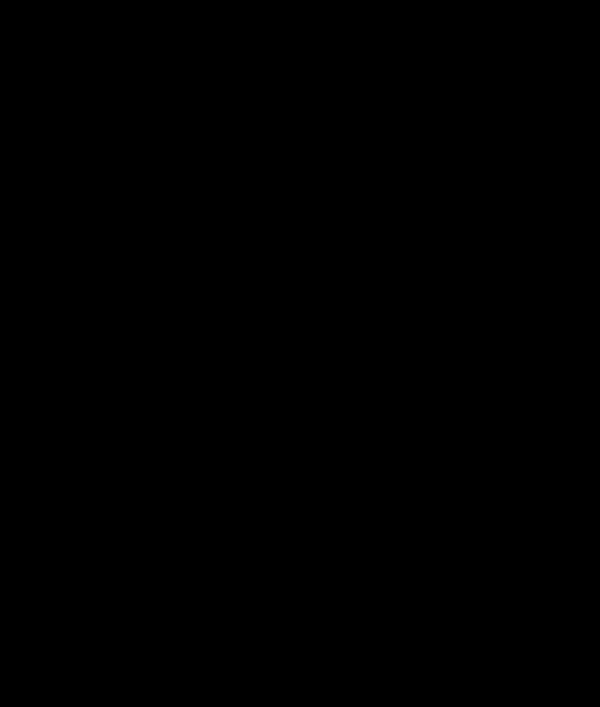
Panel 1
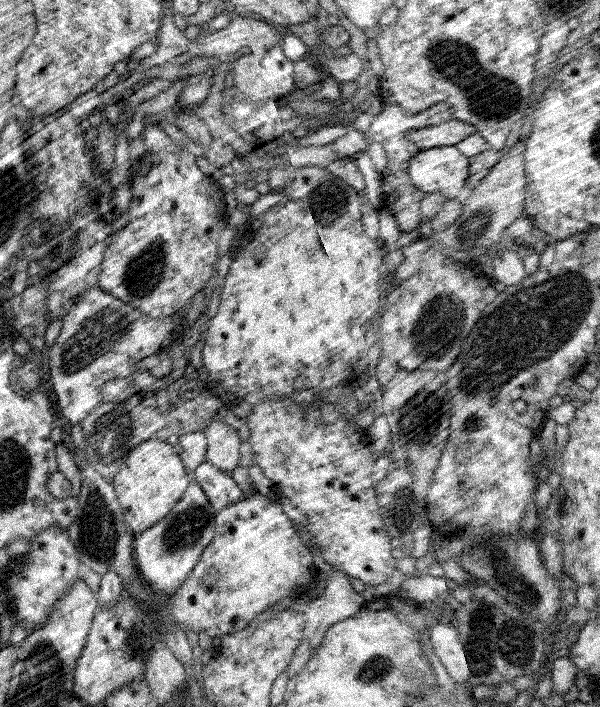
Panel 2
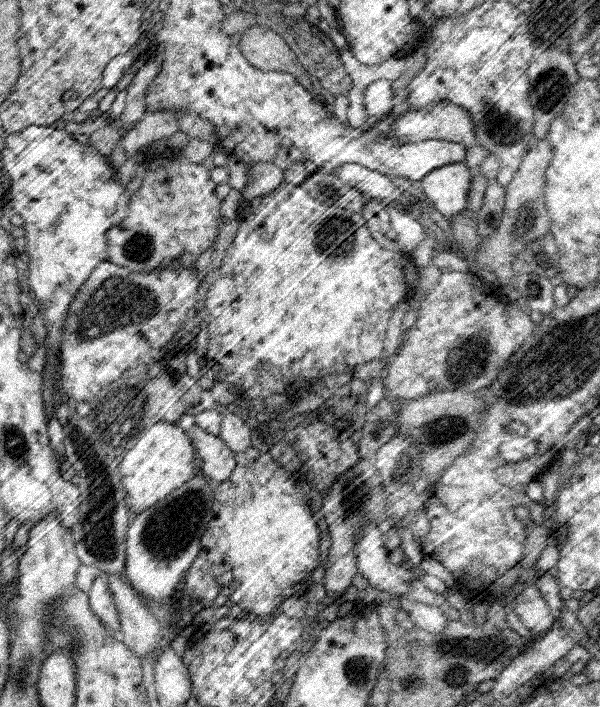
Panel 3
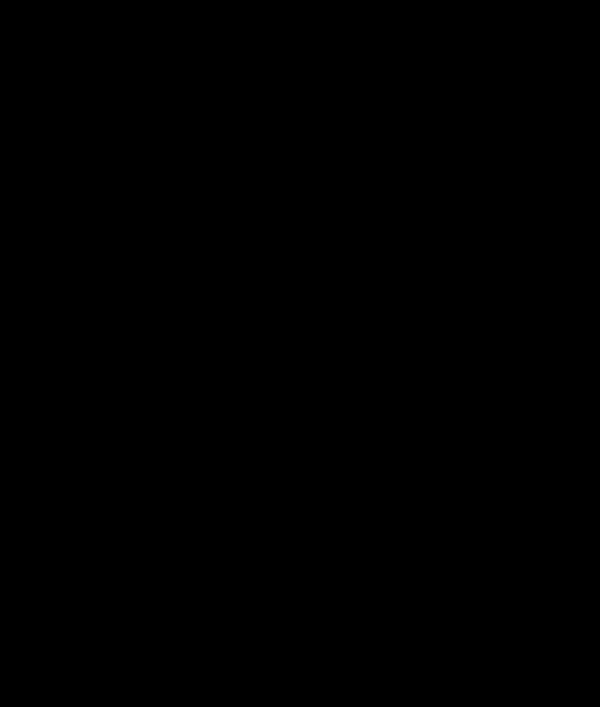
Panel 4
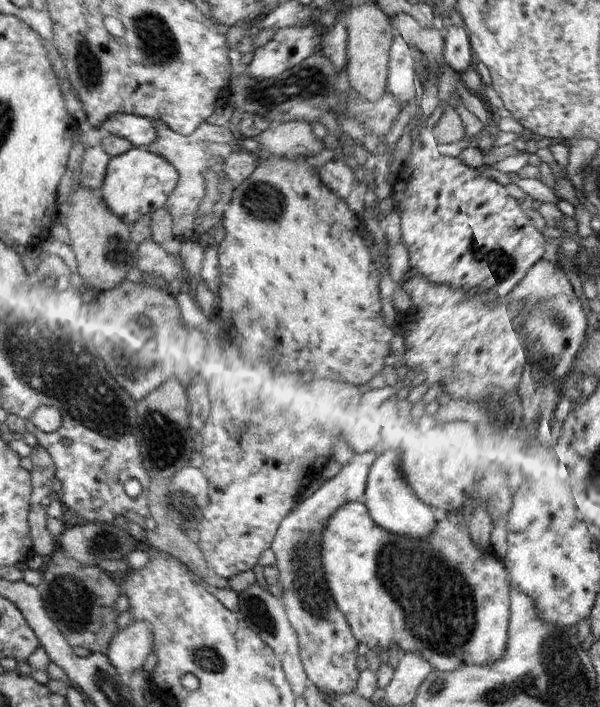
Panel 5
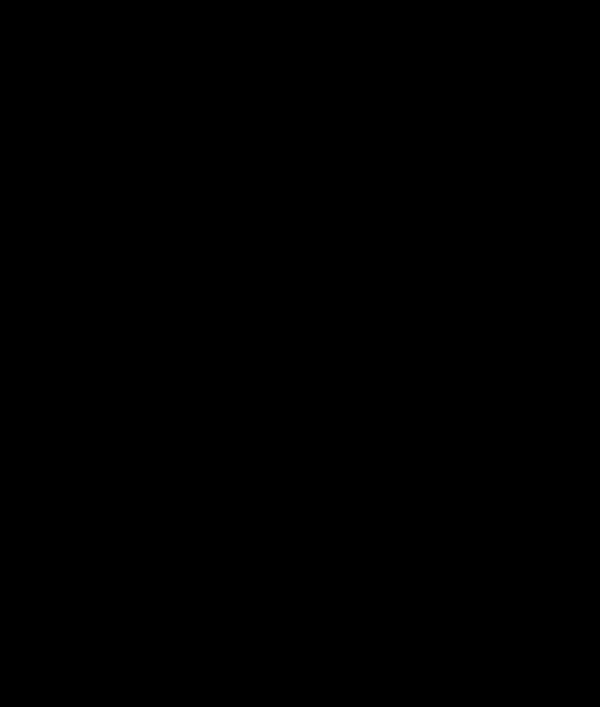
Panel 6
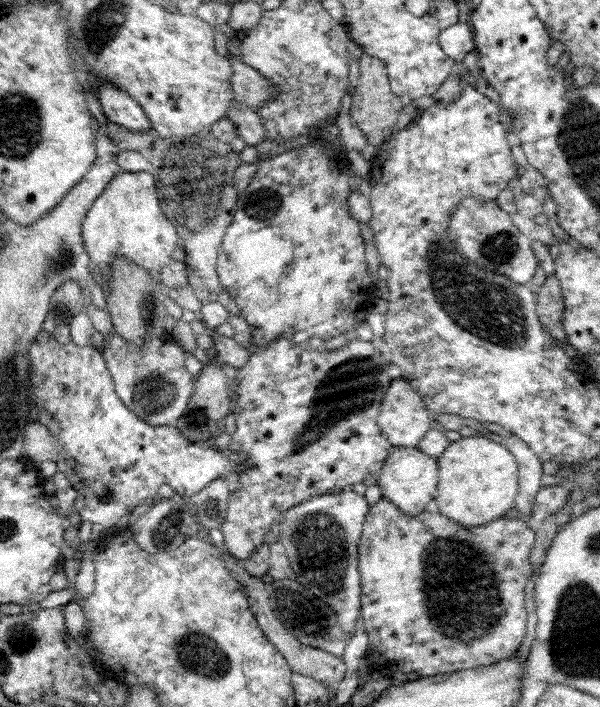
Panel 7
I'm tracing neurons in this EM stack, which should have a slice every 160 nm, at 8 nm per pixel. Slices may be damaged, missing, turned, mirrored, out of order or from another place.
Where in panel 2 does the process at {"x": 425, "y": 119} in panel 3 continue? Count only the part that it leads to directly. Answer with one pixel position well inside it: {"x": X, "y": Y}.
{"x": 399, "y": 195}

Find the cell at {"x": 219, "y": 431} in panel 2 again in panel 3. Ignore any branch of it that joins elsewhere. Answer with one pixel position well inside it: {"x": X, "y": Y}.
{"x": 237, "y": 433}

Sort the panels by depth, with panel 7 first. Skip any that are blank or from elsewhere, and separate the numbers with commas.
7, 5, 2, 3

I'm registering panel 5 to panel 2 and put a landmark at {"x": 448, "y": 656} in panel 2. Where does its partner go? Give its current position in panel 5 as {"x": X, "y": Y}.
{"x": 148, "y": 626}

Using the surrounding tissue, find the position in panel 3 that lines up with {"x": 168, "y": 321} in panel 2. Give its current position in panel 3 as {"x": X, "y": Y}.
{"x": 166, "y": 302}

